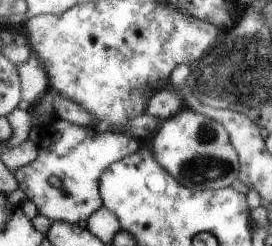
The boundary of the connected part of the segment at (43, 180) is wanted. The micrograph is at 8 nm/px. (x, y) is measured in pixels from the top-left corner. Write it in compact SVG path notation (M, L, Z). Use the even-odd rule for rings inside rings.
M55 118L42 129L40 138L40 157L38 161L16 171L20 187L28 199L35 203L42 215L50 220L68 221L78 224L89 222L94 213L105 206L101 192L104 173L116 163L142 149L145 141L126 134L102 132L94 127L80 126L67 120ZM50 177L58 177L63 185L54 187Z

